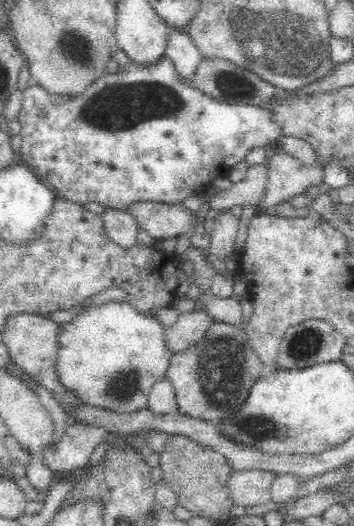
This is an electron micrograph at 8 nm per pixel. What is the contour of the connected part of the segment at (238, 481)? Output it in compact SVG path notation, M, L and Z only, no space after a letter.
M234 470L226 476L230 502L238 506L266 504L270 498L270 484L275 474L266 470Z

